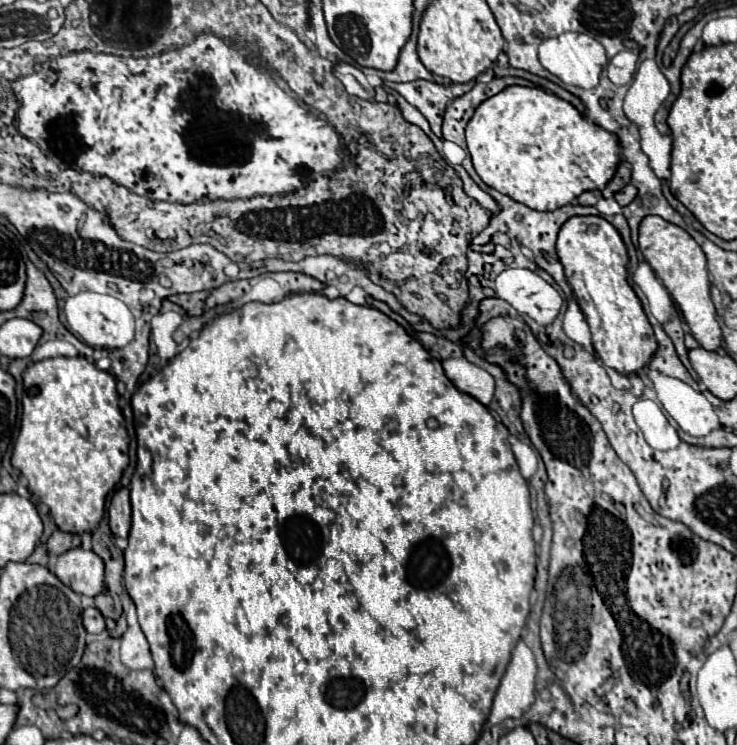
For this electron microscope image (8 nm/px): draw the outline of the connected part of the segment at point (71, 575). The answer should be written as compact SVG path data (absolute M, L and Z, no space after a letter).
M73 548L59 556L55 576L73 592L95 598L105 590L105 566L93 550Z

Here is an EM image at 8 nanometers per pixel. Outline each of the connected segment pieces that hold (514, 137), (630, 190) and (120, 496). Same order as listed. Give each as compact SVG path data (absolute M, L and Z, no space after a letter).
M507 86L483 100L467 124L467 150L477 174L487 186L541 212L573 204L585 190L603 190L621 162L621 148L615 134L589 122L571 102L539 86Z
M627 184L627 186L621 188L613 198L619 202L619 206L627 206L635 196L637 196L637 188L635 188L633 184Z
M119 488L109 504L109 526L115 536L127 538L131 528L131 502L129 488Z

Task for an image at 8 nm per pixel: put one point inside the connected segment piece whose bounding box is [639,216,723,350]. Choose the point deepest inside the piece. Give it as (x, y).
(677, 259)

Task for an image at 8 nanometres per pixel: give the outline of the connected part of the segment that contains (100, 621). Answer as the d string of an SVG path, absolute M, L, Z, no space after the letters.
M87 608L83 612L83 626L89 634L101 634L105 632L105 618L97 608Z

